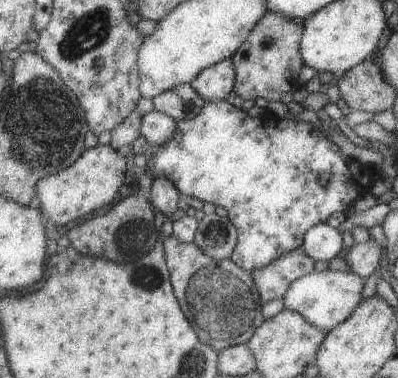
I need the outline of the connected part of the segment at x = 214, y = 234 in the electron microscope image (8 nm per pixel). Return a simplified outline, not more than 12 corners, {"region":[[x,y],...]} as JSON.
{"region":[[205,214],[193,242],[214,260],[228,260],[237,237],[228,216]]}

